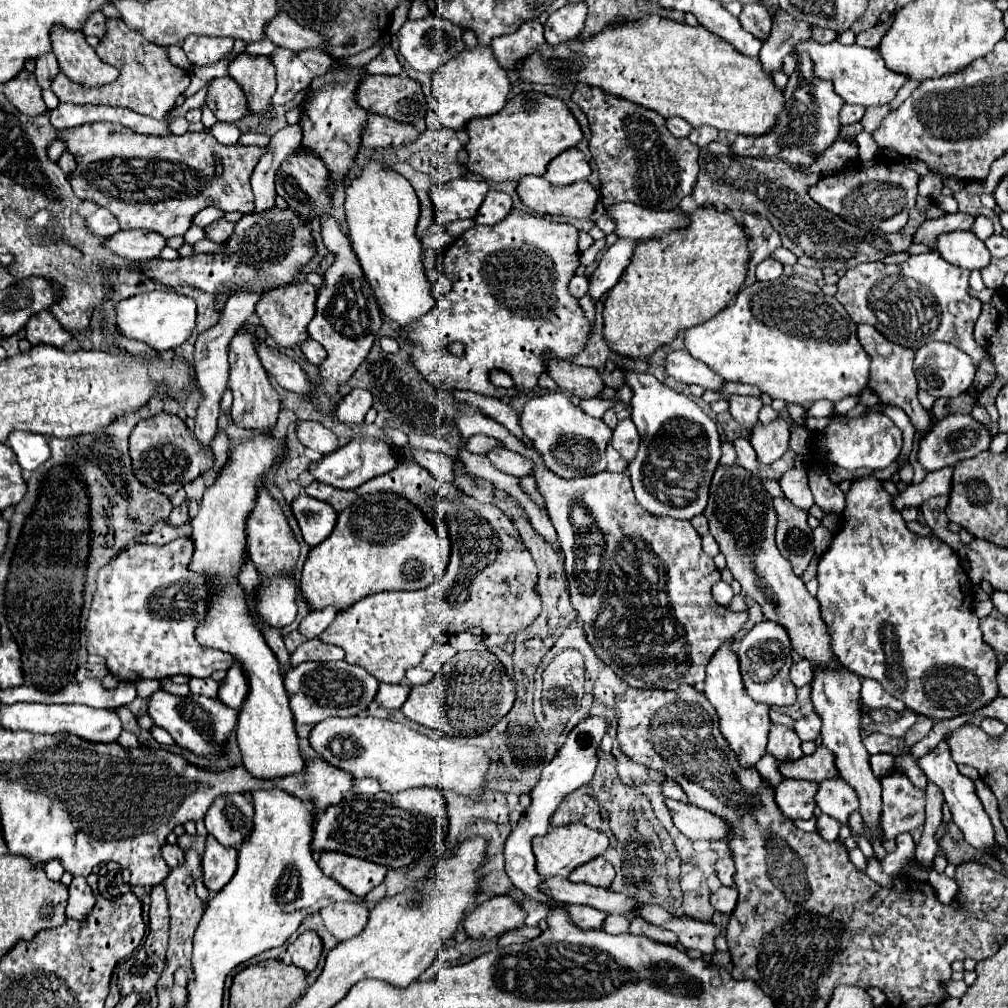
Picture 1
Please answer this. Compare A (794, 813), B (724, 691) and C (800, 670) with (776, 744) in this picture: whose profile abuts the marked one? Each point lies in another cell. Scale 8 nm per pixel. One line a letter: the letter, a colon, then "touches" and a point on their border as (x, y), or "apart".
A: apart
B: touches (767, 738)
C: apart

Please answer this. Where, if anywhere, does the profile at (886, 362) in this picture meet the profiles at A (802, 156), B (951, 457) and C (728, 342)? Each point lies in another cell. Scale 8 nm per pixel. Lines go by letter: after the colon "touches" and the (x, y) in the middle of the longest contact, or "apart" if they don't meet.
A: apart
B: touches (929, 428)
C: touches (869, 359)

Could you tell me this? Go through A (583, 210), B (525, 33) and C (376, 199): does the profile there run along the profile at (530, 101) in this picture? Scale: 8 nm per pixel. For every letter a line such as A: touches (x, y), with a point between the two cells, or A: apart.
A: touches (528, 175)
B: apart
C: apart

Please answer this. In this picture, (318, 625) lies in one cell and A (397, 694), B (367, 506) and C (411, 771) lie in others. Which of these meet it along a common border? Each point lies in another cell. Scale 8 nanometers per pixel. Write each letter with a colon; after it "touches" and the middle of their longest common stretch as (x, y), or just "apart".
A: apart
B: touches (325, 606)
C: apart

